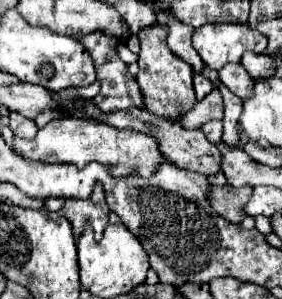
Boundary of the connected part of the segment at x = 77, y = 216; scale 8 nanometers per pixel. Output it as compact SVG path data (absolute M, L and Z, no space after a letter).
M95 183L89 199L67 199L65 205L61 207L61 215L69 219L75 239L79 239L83 235L85 225L91 223L95 241L101 241L103 231L109 223L109 207L101 183Z

